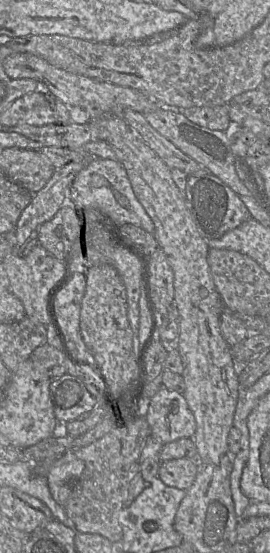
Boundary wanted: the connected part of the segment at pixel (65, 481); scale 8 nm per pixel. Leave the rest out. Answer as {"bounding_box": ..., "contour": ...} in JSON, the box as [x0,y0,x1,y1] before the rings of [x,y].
{"bounding_box":[46,450,84,506],"contour":[[[69,450],[58,457],[46,476],[47,485],[53,499],[61,506],[67,501],[72,484],[82,474],[84,462]]]}

